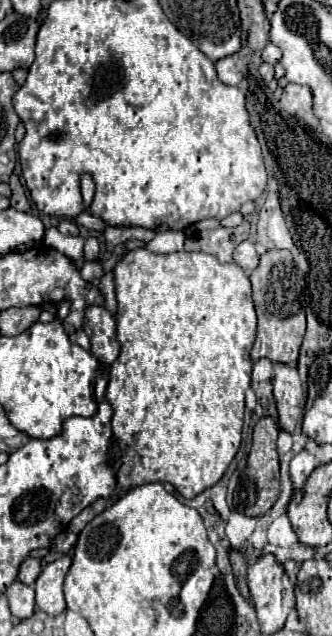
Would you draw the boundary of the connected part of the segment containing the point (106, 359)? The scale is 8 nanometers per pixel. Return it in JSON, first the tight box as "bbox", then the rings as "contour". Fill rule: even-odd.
{"bbox":[84,307,120,369],"contour":[[[90,307],[86,311],[84,331],[92,341],[92,355],[106,369],[118,359],[120,343],[116,339],[116,321],[106,307]]]}

